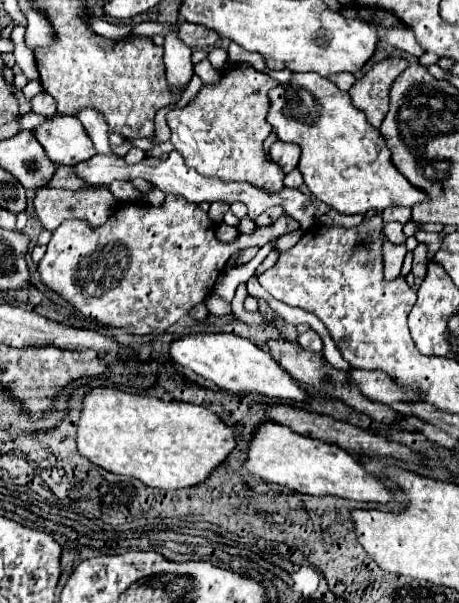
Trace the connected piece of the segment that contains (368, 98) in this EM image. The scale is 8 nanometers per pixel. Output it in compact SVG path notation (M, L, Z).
M399 55L385 57L375 63L373 69L355 81L349 89L351 101L357 109L361 109L373 127L379 127L389 109L389 87L397 79L397 75L407 67L407 59Z

